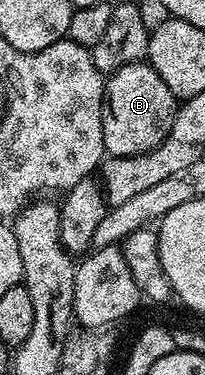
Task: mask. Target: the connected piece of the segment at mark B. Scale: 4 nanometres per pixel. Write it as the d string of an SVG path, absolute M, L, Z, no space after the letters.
M145 61L111 73L104 86L103 144L111 156L136 156L156 149L169 133L178 107L177 97L162 76Z

